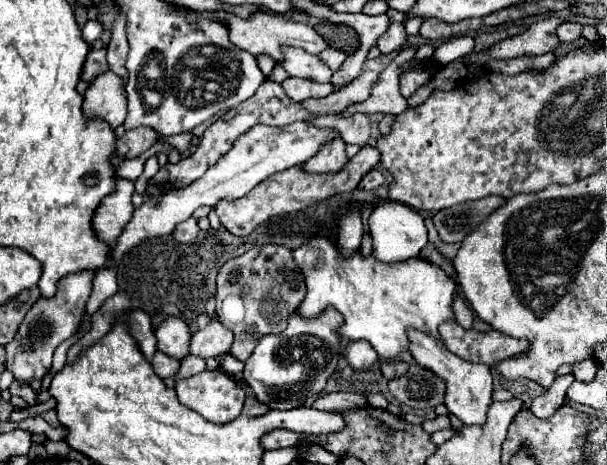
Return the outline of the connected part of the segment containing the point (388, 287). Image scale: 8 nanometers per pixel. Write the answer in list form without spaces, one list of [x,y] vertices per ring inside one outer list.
[[[311,238],[293,250],[293,262],[307,286],[297,314],[315,318],[333,306],[343,316],[337,334],[343,340],[367,340],[385,362],[397,360],[401,352],[409,352],[409,328],[441,340],[439,324],[457,322],[453,312],[453,302],[459,292],[457,282],[437,264],[425,264],[421,256],[387,264],[379,262],[373,254],[363,256],[361,250],[343,256],[341,248],[329,238]]]

